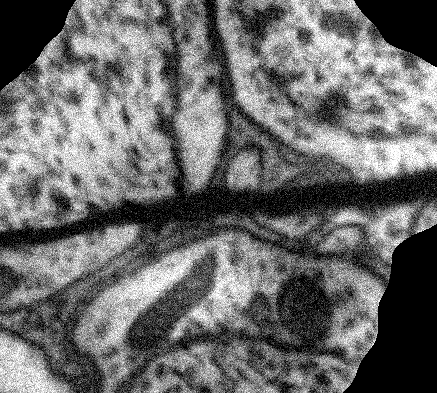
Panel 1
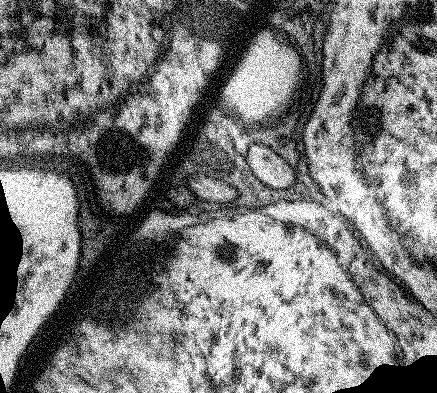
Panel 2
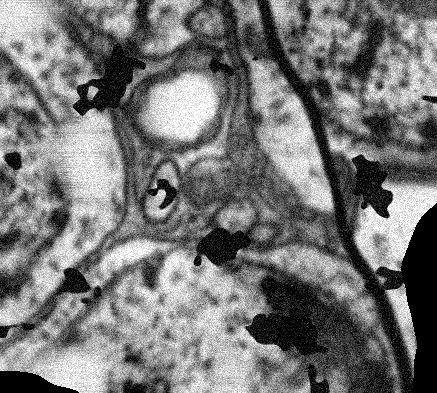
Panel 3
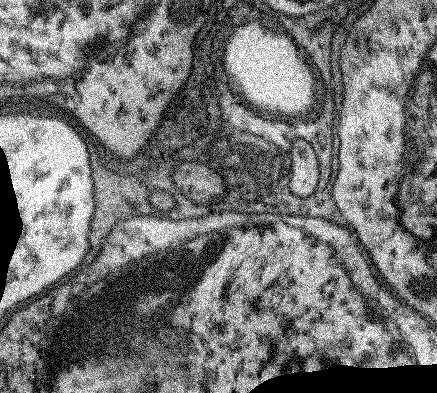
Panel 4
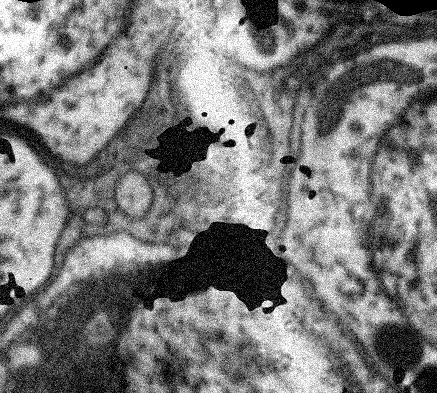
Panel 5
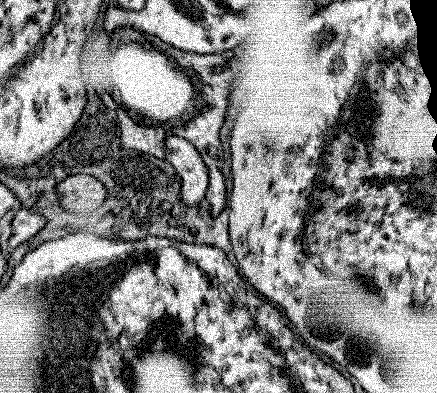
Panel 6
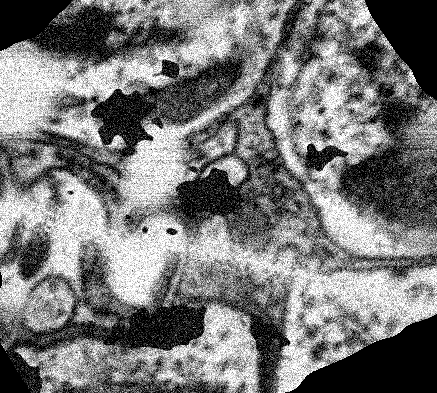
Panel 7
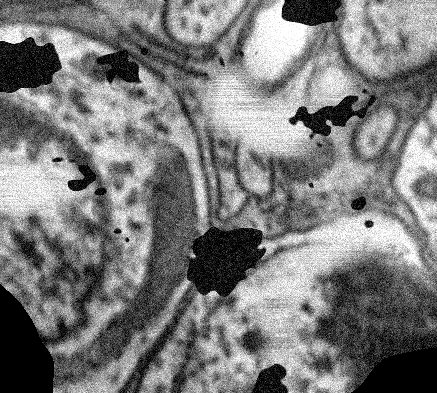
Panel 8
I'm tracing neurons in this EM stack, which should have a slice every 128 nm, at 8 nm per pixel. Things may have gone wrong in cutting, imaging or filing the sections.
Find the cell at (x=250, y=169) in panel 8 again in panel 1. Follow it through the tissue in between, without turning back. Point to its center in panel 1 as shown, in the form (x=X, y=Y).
(x=242, y=180)

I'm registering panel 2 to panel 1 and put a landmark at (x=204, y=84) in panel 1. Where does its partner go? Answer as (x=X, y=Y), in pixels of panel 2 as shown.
(x=348, y=241)

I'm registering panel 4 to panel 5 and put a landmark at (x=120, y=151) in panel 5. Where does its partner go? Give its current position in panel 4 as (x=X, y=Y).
(x=155, y=131)

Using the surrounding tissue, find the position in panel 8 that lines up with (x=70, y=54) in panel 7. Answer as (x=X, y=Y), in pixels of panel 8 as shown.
(x=52, y=115)

